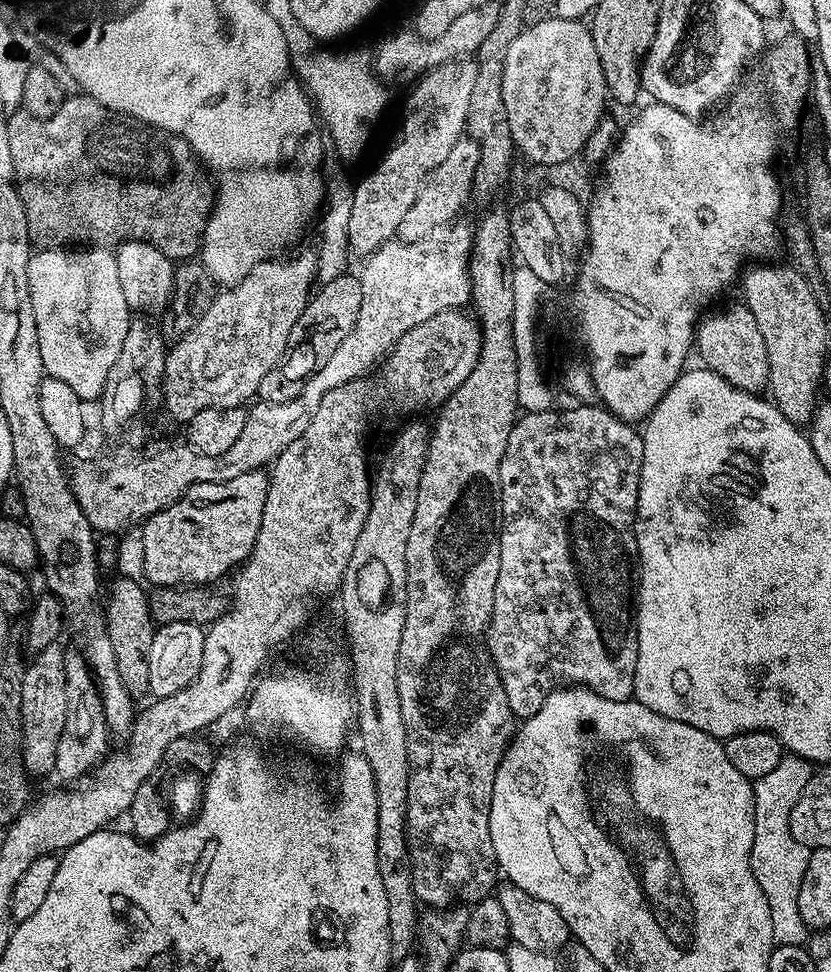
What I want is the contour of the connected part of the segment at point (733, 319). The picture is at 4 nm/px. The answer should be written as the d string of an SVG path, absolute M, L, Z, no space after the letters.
M743 302L732 304L721 312L710 312L697 323L694 341L695 351L700 351L704 359L701 360L703 367L718 373L740 390L763 393L768 388L770 362L766 354L766 341L762 339L762 330L758 330L754 314Z

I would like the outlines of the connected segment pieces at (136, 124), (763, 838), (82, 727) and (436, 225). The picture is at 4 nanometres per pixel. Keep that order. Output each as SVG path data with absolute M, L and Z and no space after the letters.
M69 95L48 115L33 115L27 110L16 110L20 112L13 111L8 117L10 155L14 157L16 187L20 190L20 197L26 210L29 241L40 248L58 248L68 245L119 246L125 240L141 240L162 250L162 254L166 254L173 262L191 261L199 253L200 245L204 242L204 231L212 213L212 206L216 203L217 193L214 191L211 175L202 167L201 161L183 136L176 136L164 128L155 128L146 120L135 120L133 116L125 116L122 112L111 112L103 102L93 96L79 95Z
M785 754L782 762L770 770L770 774L762 774L752 785L754 794L754 846L750 850L750 866L754 870L754 878L758 878L758 886L762 886L762 894L766 894L766 906L770 906L770 926L774 926L776 944L799 944L807 941L810 930L802 922L802 914L798 914L798 890L802 886L802 878L810 862L810 850L790 834L790 810L794 802L802 794L804 784L810 782L814 764L811 760L803 760L801 756Z
M71 650L64 653L64 665L66 666L66 726L62 738L58 738L58 754L56 755L55 775L60 775L68 782L76 782L79 776L91 773L101 764L105 756L109 755L108 736L110 729L106 722L106 710L102 710L102 698L100 697L100 688L96 684L96 679L92 677L92 672L88 669L88 663L84 661L83 651Z
M462 138L454 142L454 150L442 161L442 166L438 166L428 175L428 181L422 186L418 198L414 198L414 206L402 218L402 226L398 233L399 239L409 246L426 238L426 234L434 234L434 230L444 227L445 224L453 223L456 216L464 208L468 196L473 195L472 183L474 182L474 172L478 170L478 154L480 147L476 140Z

